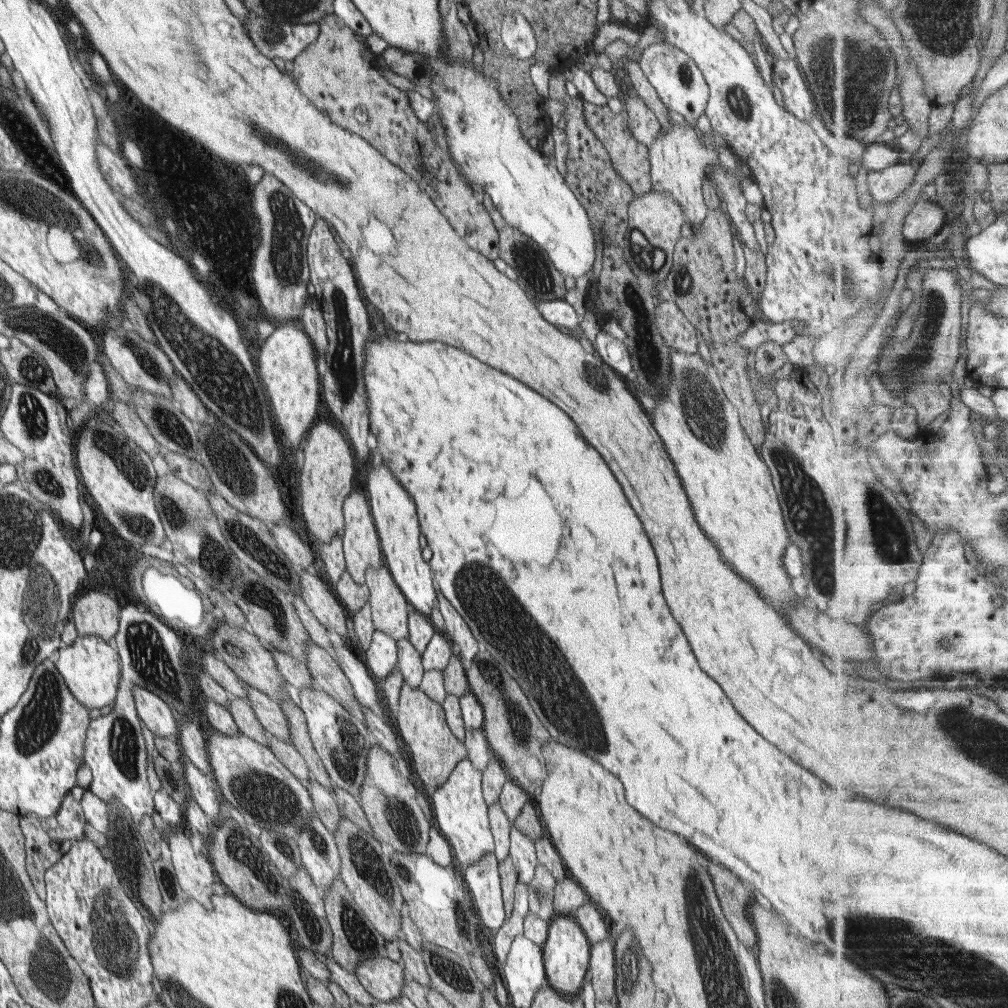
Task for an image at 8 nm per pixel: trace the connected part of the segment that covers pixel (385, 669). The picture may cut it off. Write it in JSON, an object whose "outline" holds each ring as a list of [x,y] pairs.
{"outline":[[[375,631],[370,647],[365,650],[367,669],[374,679],[386,678],[393,668],[397,667],[398,648],[397,642],[384,634]]]}

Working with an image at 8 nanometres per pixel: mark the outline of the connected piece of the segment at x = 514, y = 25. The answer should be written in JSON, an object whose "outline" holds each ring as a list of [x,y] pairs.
{"outline":[[[518,12],[506,14],[500,36],[512,56],[524,60],[536,52],[536,36],[524,16]]]}

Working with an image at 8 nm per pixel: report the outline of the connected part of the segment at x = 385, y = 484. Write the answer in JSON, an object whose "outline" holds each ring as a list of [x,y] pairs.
{"outline":[[[374,457],[366,476],[366,490],[370,499],[370,510],[380,538],[384,564],[390,570],[398,588],[405,594],[410,607],[430,618],[432,607],[437,602],[437,587],[430,564],[422,558],[420,546],[420,522],[412,496],[404,490],[392,469]]]}

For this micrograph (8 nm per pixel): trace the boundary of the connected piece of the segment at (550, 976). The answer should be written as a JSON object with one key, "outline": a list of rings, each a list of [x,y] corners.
{"outline":[[[555,916],[549,923],[547,939],[542,947],[544,972],[550,988],[564,996],[579,994],[587,977],[591,944],[574,916]]]}

